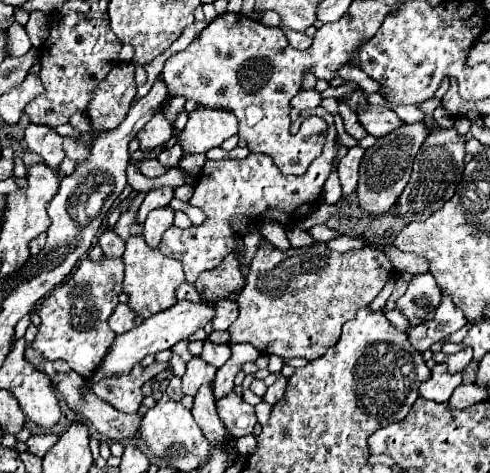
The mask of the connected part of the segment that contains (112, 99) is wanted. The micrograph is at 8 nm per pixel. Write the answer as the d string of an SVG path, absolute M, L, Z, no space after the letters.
M116 65L108 73L108 77L96 87L94 99L86 109L86 115L92 119L92 129L116 129L124 121L134 95L134 65Z

